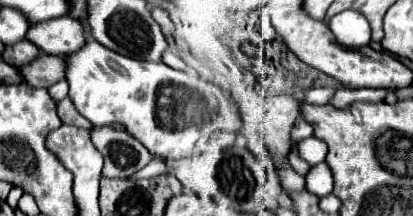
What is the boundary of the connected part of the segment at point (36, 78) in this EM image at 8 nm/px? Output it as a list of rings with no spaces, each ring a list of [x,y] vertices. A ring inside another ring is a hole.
[[[39,55],[37,61],[21,67],[21,77],[31,87],[51,87],[65,77],[65,61],[55,55]]]

